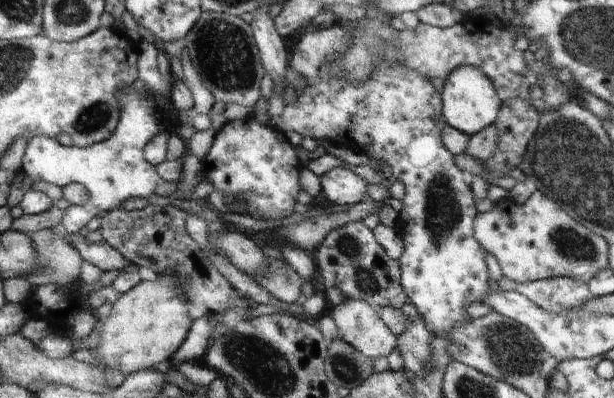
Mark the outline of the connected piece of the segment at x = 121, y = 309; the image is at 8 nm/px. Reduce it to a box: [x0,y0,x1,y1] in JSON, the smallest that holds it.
[93,276,191,375]

